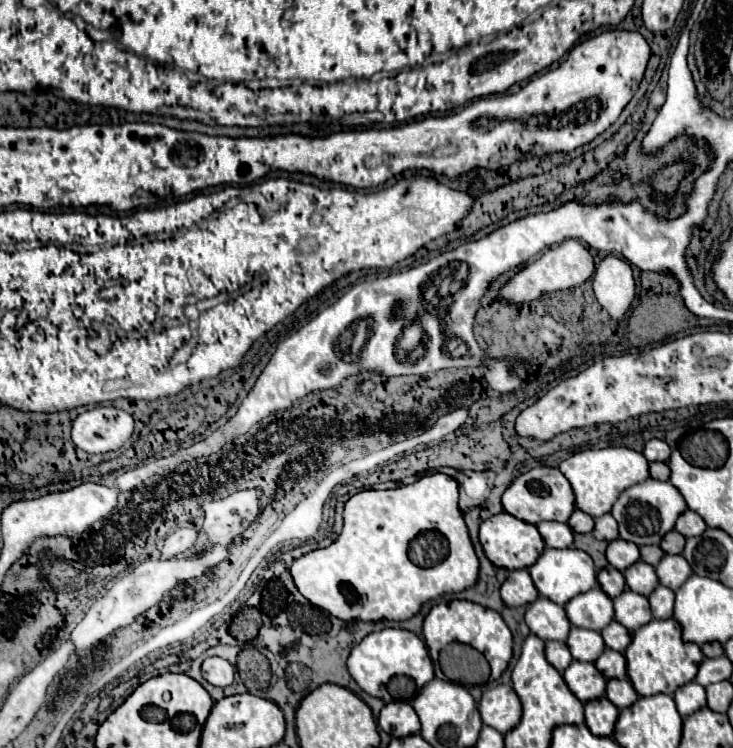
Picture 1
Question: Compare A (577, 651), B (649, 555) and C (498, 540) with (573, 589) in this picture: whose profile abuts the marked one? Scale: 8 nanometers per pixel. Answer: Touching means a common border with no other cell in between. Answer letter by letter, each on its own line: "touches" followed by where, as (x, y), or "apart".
A: apart
B: apart
C: touches (536, 559)

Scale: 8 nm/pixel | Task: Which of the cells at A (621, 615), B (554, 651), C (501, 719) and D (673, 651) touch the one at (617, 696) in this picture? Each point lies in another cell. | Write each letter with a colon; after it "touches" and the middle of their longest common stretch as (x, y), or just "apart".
A: apart
B: apart
C: apart
D: touches (633, 686)

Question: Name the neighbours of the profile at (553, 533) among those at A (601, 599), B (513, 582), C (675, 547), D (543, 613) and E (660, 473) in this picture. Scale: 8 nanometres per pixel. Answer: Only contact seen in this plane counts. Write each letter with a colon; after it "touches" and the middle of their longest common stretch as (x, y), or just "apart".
A: apart
B: apart
C: apart
D: apart
E: apart

